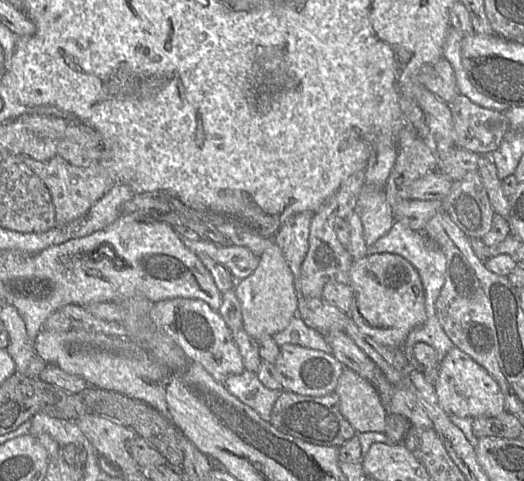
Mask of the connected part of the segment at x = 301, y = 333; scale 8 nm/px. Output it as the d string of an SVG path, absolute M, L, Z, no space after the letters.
M295 314L287 327L272 337L279 347L292 344L332 354L332 348L324 336L308 327L299 314Z

